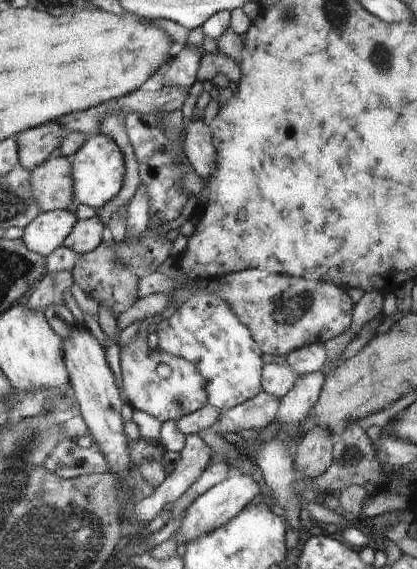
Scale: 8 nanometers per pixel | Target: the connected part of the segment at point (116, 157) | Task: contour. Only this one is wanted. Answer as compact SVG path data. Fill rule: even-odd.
M101 132L86 136L84 145L71 157L70 161L73 165L77 204L87 204L96 210L101 210L125 187L125 154L116 141Z

